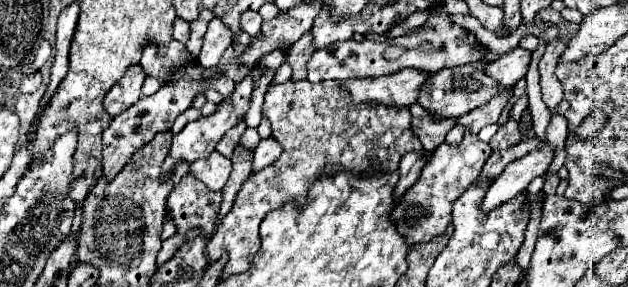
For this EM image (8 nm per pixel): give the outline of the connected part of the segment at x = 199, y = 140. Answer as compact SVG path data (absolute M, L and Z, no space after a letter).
M255 70L253 74L249 74L249 78L245 78L241 84L235 86L235 92L233 92L233 96L231 96L233 104L231 104L231 100L223 100L223 102L219 104L219 108L217 108L215 114L205 116L205 118L199 118L199 120L195 120L195 122L189 122L179 134L173 136L173 146L171 146L171 150L169 150L169 154L167 154L165 162L163 162L163 168L161 168L161 170L165 170L165 174L169 174L179 162L195 162L195 160L199 160L199 158L207 158L207 156L215 150L217 142L225 136L225 132L227 132L229 128L233 128L239 120L243 120L243 116L245 116L245 112L247 112L247 108L249 108L249 96L251 96L251 92L253 92L253 80L255 80L259 74L261 74L261 70Z

